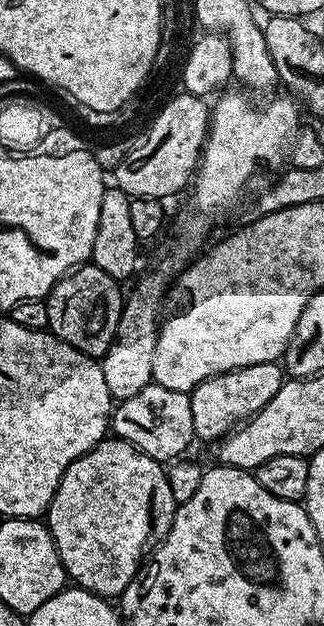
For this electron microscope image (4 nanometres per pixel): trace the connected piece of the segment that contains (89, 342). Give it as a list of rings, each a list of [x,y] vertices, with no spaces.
[[[93,265],[75,267],[65,277],[58,280],[44,302],[48,309],[48,330],[57,339],[63,339],[68,345],[80,349],[80,353],[101,357],[114,344],[116,329],[122,316],[124,291],[121,291],[119,280],[108,277],[104,269]]]

